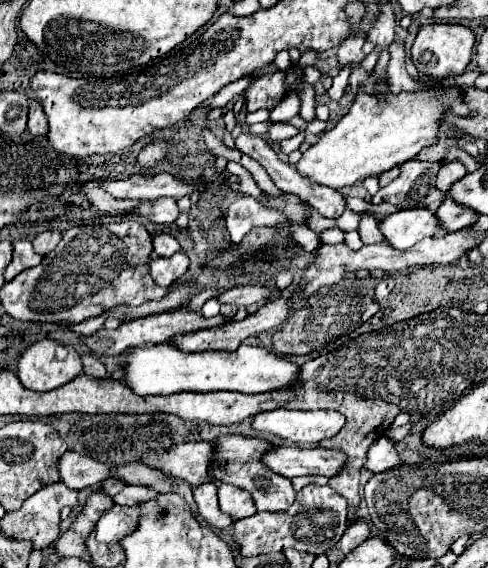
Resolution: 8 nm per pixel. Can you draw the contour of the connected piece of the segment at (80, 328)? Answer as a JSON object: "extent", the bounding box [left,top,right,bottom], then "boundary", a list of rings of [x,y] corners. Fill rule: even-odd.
{"extent":[57,313,108,336],"boundary":[[[103,313],[102,315],[92,317],[81,323],[74,323],[71,326],[70,325],[65,326],[62,324],[62,322],[59,322],[57,326],[66,328],[66,330],[72,330],[78,334],[88,336],[92,335],[92,333],[95,333],[99,329],[103,328],[103,324],[107,318],[108,315],[106,315],[106,313]]]}

